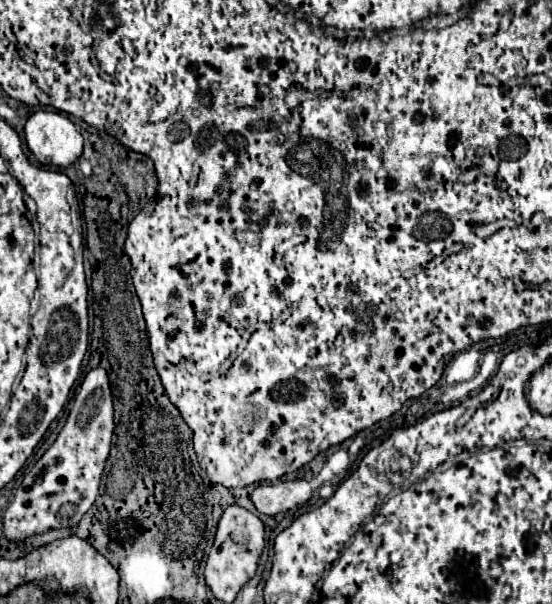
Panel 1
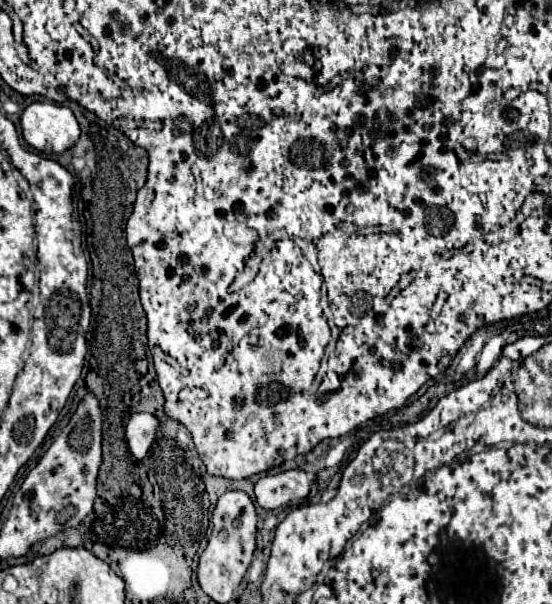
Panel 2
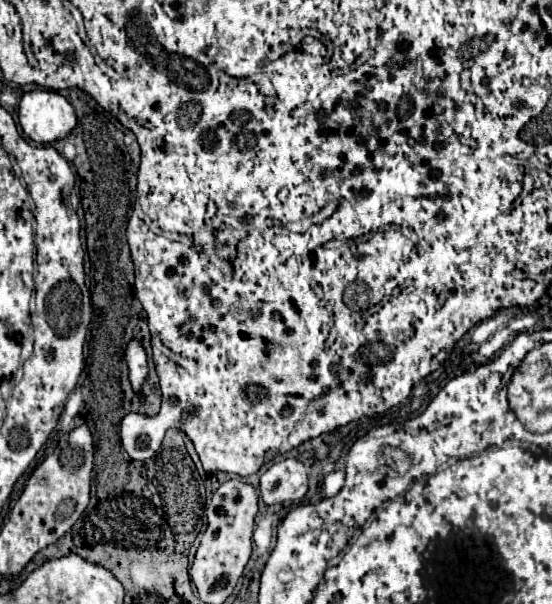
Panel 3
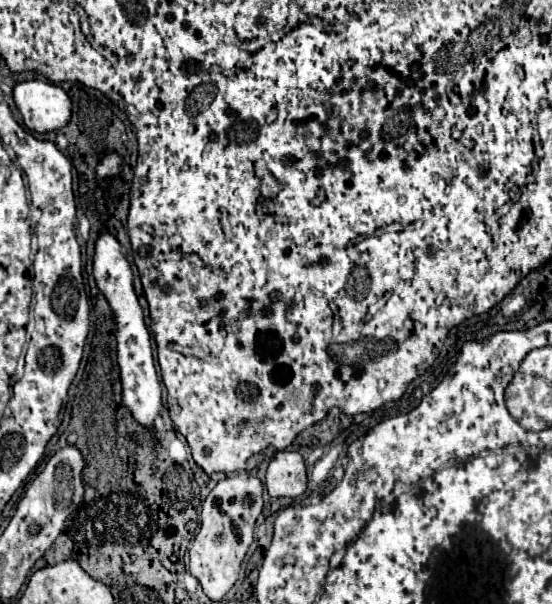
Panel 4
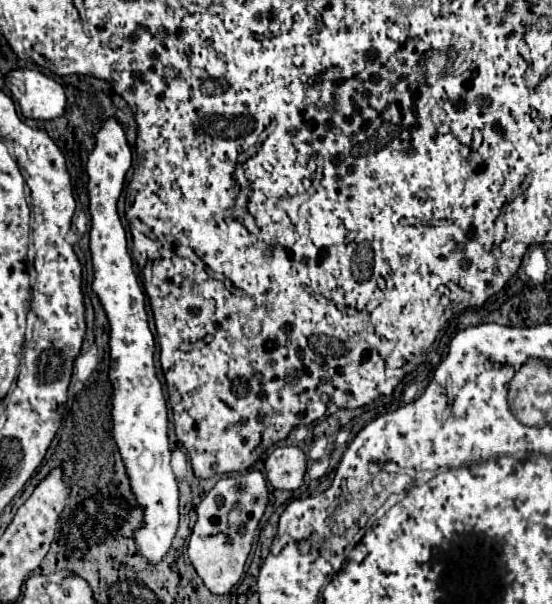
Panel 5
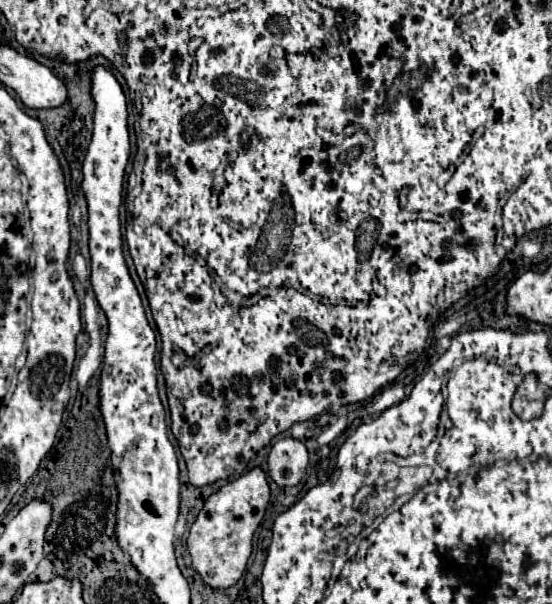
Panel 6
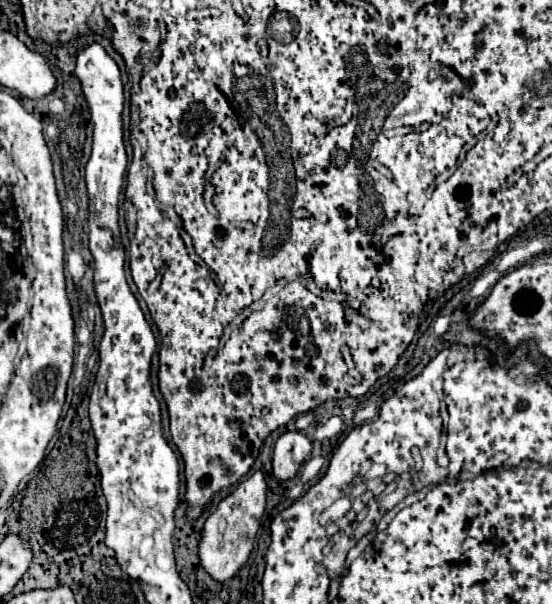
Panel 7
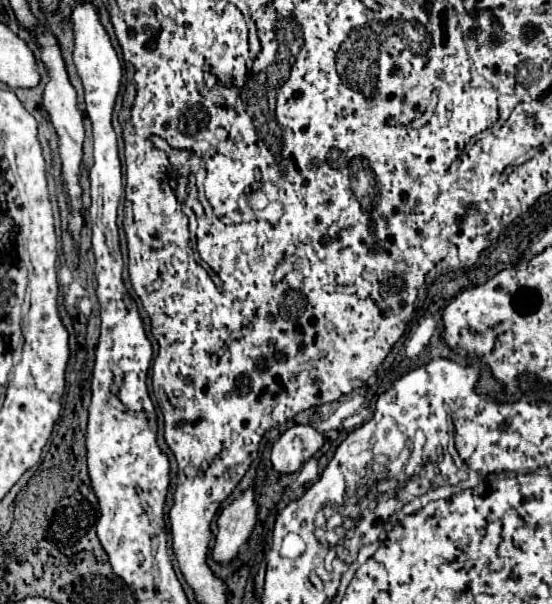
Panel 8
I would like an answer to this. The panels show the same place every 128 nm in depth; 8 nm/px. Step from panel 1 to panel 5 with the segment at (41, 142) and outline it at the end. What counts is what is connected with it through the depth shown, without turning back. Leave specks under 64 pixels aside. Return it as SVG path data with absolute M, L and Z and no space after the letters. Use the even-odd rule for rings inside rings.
M14 68L6 74L6 86L26 118L52 120L64 114L66 94L62 84L40 70Z

